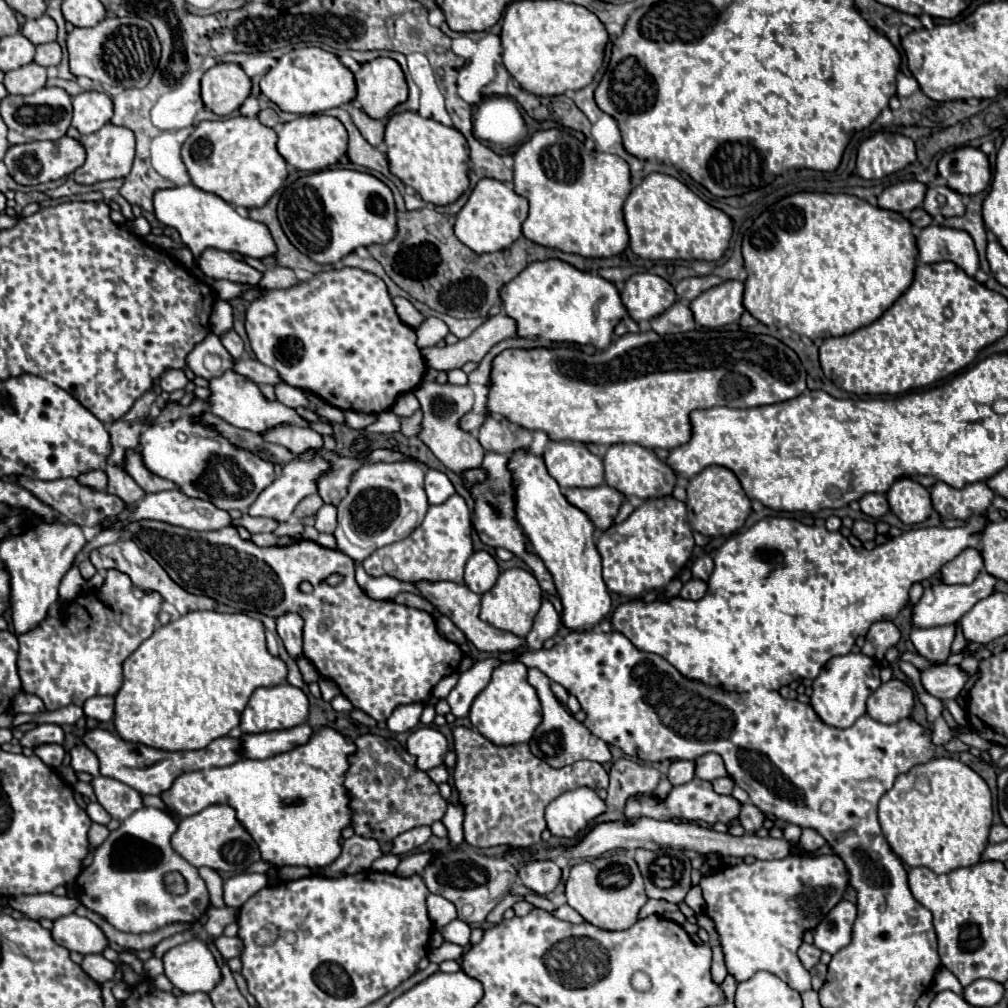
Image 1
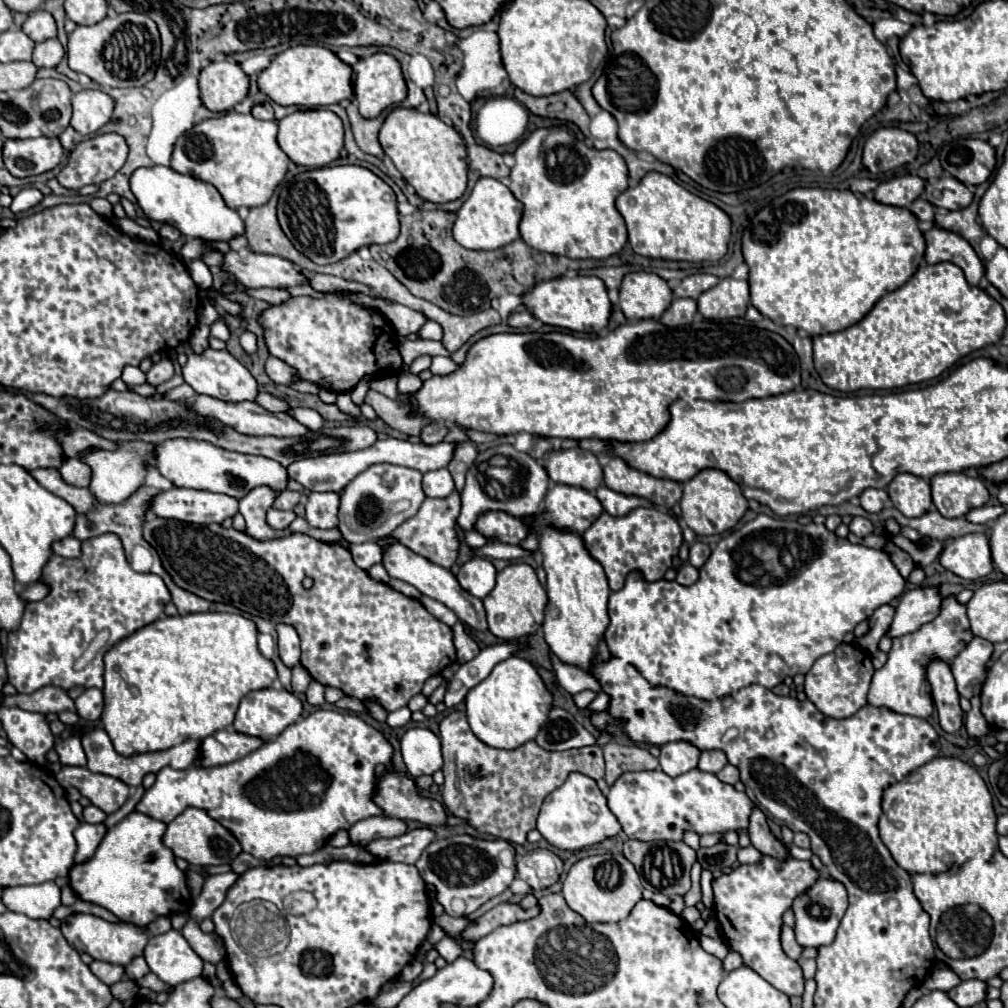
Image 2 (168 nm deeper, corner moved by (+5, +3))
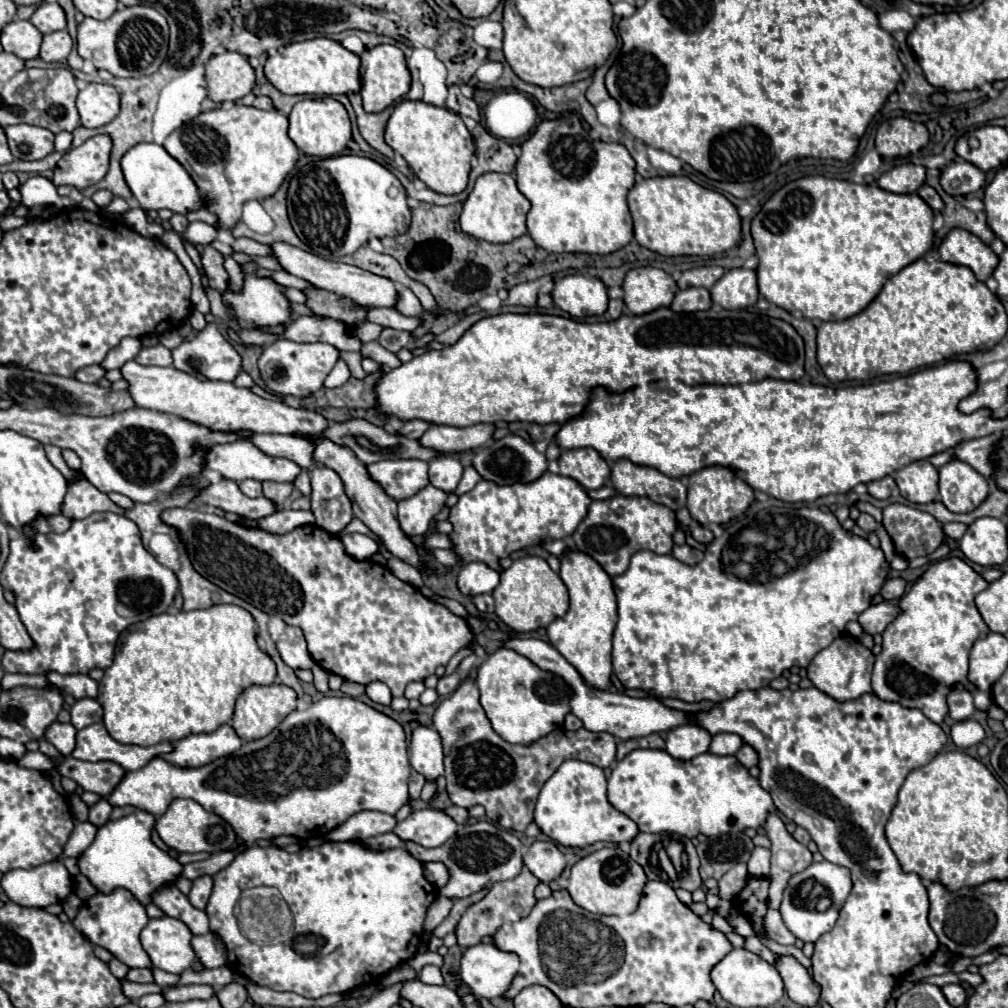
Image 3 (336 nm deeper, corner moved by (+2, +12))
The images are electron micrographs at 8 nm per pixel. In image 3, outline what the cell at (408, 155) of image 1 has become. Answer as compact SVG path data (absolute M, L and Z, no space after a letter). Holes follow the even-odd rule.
M402 100L386 126L386 144L398 152L414 174L434 192L460 194L468 186L470 158L474 156L474 138L462 118L446 108L438 108L420 100Z

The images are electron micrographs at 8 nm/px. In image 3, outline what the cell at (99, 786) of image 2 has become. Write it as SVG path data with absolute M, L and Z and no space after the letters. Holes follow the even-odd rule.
M72 756L64 758L58 772L60 776L72 778L84 790L100 794L102 798L106 798L124 776L124 768L120 768L116 762L84 762Z

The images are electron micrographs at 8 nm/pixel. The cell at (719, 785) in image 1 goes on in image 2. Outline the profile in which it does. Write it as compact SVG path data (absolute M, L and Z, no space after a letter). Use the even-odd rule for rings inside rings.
M725 765L719 773L717 773L717 779L723 781L723 783L729 783L729 785L735 785L739 781L739 773L733 765Z

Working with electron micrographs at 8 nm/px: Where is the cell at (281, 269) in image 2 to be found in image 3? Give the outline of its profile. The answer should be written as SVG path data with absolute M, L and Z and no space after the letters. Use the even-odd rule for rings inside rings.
M276 242L272 244L272 250L276 254L276 258L280 260L280 264L284 266L286 272L310 282L312 286L316 288L322 288L322 290L330 290L338 296L344 296L344 298L350 298L352 302L360 304L360 306L384 306L384 308L394 308L396 302L398 302L398 290L394 286L394 282L390 278L384 278L384 276L378 276L378 274L372 274L368 270L362 270L358 266L350 266L350 264L344 264L344 262L332 262L332 260L326 260L326 258L320 258L316 254L310 254L310 252L304 252L296 246L290 246L290 244L284 244L284 242Z

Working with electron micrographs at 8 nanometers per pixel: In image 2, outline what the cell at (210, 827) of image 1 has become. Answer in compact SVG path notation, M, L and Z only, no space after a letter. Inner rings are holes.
M189 807L185 809L179 817L175 817L165 831L163 843L175 853L175 857L185 859L189 865L223 865L223 863L231 863L237 855L243 853L241 843L221 825L217 823L213 817L209 817L207 811L197 809L197 807Z

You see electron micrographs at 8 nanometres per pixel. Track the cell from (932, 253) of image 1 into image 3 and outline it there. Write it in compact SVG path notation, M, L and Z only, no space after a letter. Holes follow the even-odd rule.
M960 228L952 230L944 238L938 252L940 260L970 268L976 274L976 278L982 282L992 276L998 264L998 254L988 244L984 244L978 236L964 232Z

